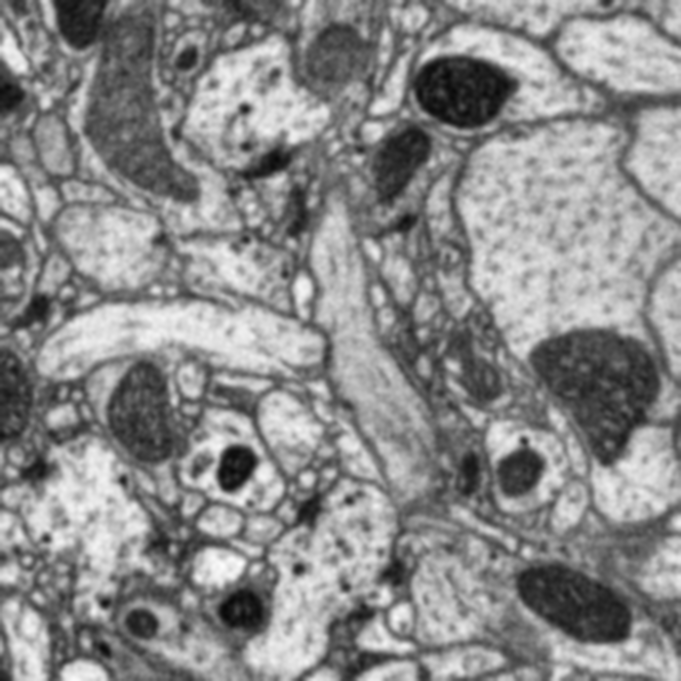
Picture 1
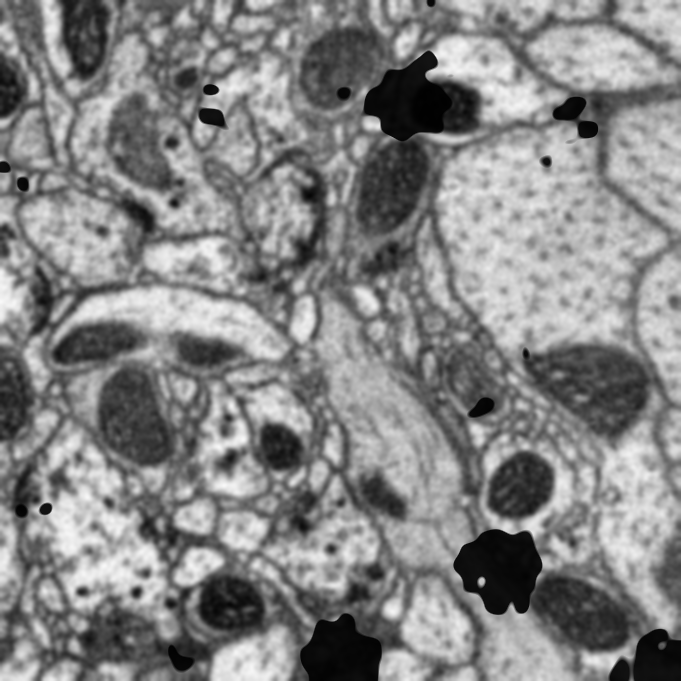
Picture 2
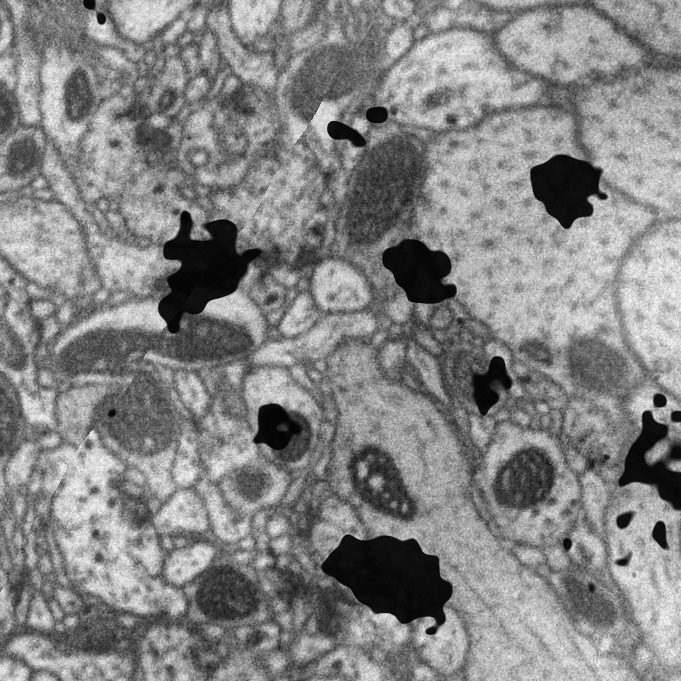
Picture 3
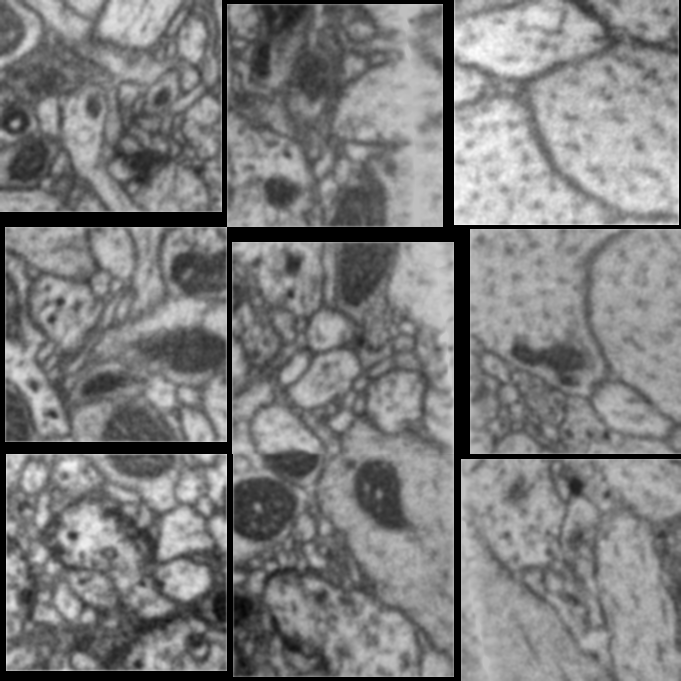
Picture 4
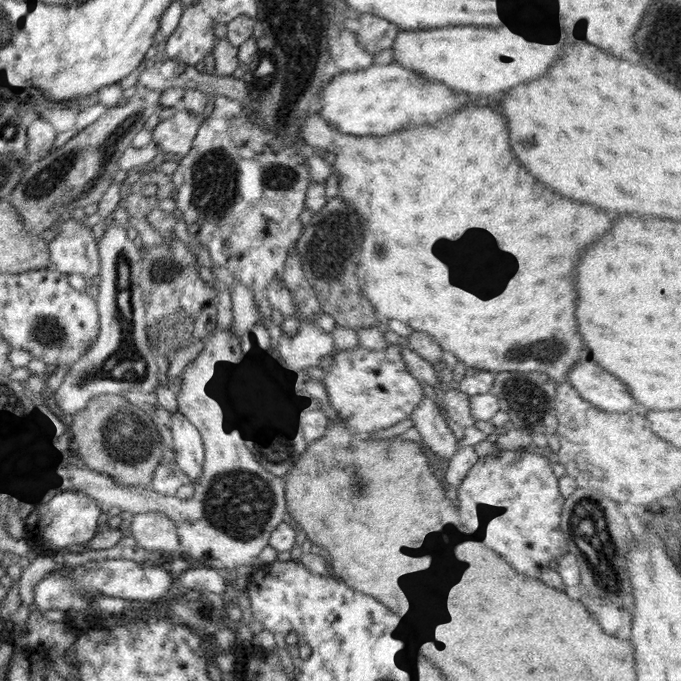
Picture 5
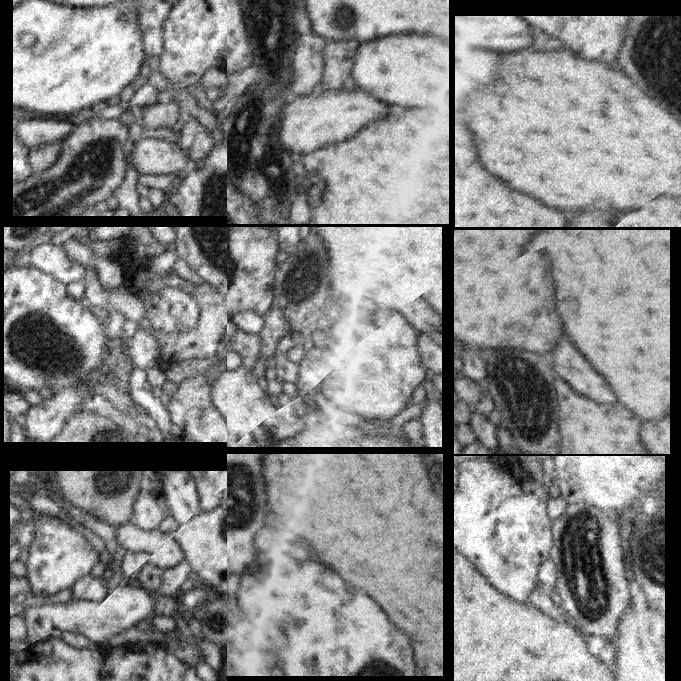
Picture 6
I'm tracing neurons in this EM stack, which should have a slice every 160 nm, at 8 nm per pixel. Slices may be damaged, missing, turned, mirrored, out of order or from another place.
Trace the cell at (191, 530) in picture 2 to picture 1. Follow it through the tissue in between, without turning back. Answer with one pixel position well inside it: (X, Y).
(219, 523)

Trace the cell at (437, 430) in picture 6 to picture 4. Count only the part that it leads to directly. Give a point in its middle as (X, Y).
(437, 419)

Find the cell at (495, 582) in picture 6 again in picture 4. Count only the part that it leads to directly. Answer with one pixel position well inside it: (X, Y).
(518, 508)

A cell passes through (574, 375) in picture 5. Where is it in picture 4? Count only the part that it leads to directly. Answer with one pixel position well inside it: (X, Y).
(621, 408)

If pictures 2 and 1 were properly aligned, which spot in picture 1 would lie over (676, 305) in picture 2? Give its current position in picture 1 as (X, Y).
(670, 296)

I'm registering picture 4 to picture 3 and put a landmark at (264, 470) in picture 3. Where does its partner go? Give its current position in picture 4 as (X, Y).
(275, 494)

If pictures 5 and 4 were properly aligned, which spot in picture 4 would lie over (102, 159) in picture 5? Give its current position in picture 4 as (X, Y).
(114, 157)

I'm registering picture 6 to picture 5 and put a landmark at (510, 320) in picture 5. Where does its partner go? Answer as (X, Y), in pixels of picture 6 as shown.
(508, 295)

